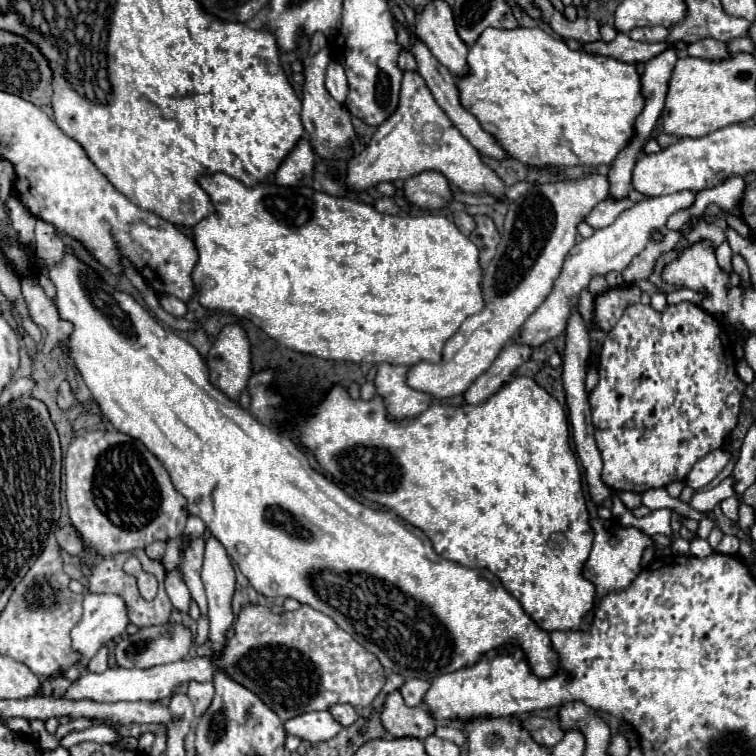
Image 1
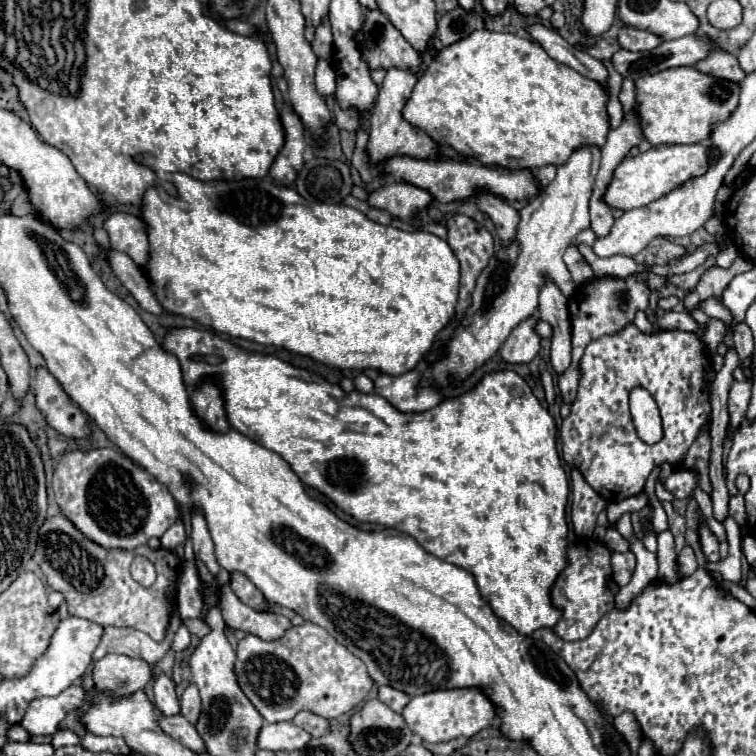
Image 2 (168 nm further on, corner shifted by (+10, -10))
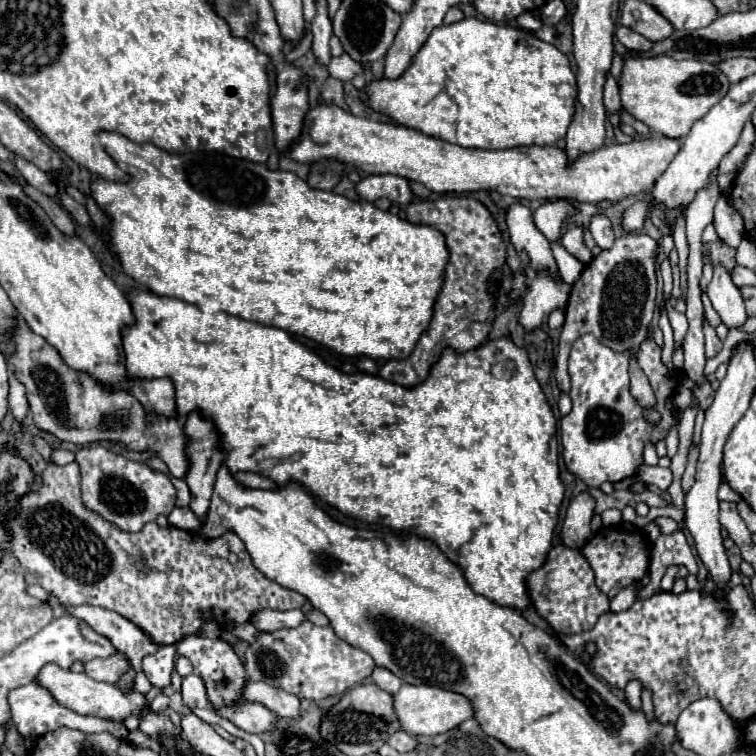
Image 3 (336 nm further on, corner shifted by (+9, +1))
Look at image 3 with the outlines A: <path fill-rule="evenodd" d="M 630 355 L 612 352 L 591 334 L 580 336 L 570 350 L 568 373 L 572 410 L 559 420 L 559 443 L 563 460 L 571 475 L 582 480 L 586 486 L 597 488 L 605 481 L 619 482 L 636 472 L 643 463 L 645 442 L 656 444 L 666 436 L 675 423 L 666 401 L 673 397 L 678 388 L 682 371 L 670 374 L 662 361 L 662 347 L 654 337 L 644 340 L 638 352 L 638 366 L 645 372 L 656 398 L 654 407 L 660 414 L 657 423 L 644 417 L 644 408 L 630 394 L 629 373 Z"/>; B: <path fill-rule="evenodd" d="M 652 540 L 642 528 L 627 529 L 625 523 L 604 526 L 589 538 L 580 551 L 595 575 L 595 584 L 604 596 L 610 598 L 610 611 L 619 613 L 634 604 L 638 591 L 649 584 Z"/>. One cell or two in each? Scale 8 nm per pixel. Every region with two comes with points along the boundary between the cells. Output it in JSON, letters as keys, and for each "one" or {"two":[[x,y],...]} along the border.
{"A":"one","B":{"two":[[639,589],[634,585],[627,585],[610,599]]}}

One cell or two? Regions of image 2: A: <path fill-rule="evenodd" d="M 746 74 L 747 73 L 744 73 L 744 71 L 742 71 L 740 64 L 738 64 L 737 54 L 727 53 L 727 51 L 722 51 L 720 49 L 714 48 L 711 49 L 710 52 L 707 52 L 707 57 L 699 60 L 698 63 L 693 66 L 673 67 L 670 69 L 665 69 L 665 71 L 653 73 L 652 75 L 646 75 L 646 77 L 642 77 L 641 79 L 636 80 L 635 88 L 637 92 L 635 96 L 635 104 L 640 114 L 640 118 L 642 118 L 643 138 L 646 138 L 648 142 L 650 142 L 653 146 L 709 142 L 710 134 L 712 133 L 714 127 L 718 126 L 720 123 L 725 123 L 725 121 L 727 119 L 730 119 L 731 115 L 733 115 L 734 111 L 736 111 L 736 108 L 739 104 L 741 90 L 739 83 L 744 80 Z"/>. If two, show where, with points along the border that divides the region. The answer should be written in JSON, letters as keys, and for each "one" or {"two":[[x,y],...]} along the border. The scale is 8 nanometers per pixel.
{"A":{"two":[[693,65],[705,74],[712,74],[718,78],[725,78],[738,83]]}}

